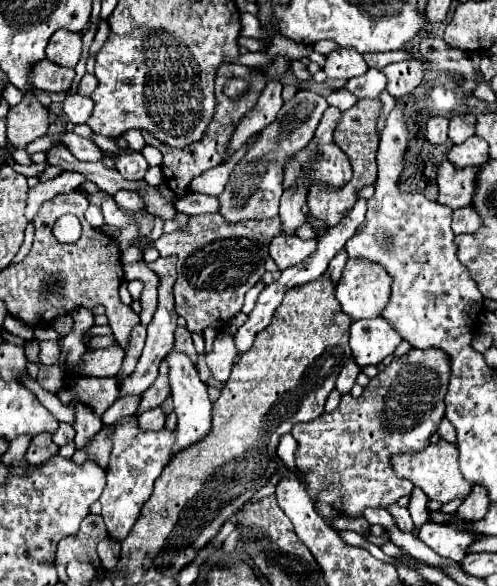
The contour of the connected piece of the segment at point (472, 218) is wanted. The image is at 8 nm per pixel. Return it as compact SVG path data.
M473 206L461 208L461 210L453 210L453 232L455 234L467 234L467 232L475 232L481 226L481 218L475 212Z

